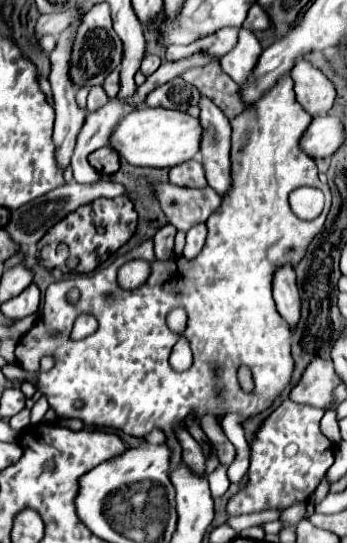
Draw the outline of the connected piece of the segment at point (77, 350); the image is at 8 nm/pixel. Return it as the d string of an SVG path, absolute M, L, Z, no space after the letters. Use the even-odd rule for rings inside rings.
M282 77L282 79L278 81L278 85L274 85L274 89L270 89L264 97L260 97L260 99L254 103L254 109L250 109L250 113L242 113L242 117L232 119L232 129L234 129L234 131L232 131L234 193L230 193L230 197L224 197L222 209L218 209L218 213L214 213L214 215L210 217L210 221L206 221L206 225L208 225L206 245L204 245L202 253L200 253L194 261L186 261L186 257L182 257L182 255L174 255L170 261L164 261L164 263L162 263L162 261L156 261L156 259L154 259L152 241L144 241L140 247L136 247L136 249L132 249L130 253L118 257L118 259L116 259L110 267L106 267L106 269L100 269L100 271L96 271L96 273L92 273L92 275L74 275L74 277L56 281L56 283L52 283L52 285L48 287L46 299L44 299L42 315L38 317L38 321L34 323L34 327L32 327L32 329L18 341L18 345L16 345L16 363L18 363L24 371L36 375L36 387L38 387L38 391L40 391L42 395L46 395L50 407L56 411L58 417L78 417L78 419L84 421L84 425L116 427L116 429L120 429L120 431L124 431L124 433L128 433L128 435L134 435L134 437L146 437L152 429L162 429L162 431L166 433L166 437L168 437L166 443L170 445L170 449L174 449L172 463L176 465L176 463L182 461L182 459L180 459L180 445L178 445L178 441L172 437L172 427L174 427L174 425L184 425L184 419L186 419L186 415L188 415L190 411L196 411L196 417L200 417L202 413L220 415L222 411L226 411L226 413L236 411L236 413L242 417L242 421L244 421L244 419L248 419L250 415L264 411L264 409L274 401L274 397L288 385L290 375L292 375L292 365L294 365L294 361L292 361L292 357L290 357L292 333L290 333L288 323L286 323L286 321L280 317L280 313L276 311L276 303L274 303L274 299L272 299L272 275L274 275L274 269L278 269L278 265L282 265L282 261L286 261L286 263L290 263L290 265L296 265L296 263L300 261L302 253L306 253L306 245L308 245L308 243L314 239L314 235L322 229L322 225L324 225L324 221L326 221L326 215L328 215L328 209L330 209L330 189L328 189L328 185L322 185L322 183L320 183L314 159L312 159L310 155L306 155L306 153L302 151L302 147L300 147L300 137L306 133L306 127L308 127L310 123L312 123L312 115L306 113L306 111L302 109L302 105L298 105L298 101L296 101L296 97L294 97L292 83L290 83L290 77ZM304 185L308 185L308 187L318 187L318 189L322 189L322 193L326 195L326 207L324 207L324 211L322 211L316 219L312 219L312 221L302 221L302 219L298 219L298 217L292 213L290 205L288 205L288 195L290 195L290 191L294 191L294 189L298 189L298 187L304 187ZM132 259L144 259L144 261L148 261L152 271L150 271L150 277L146 279L146 283L142 283L140 287L136 287L136 289L122 289L122 287L118 285L116 275L118 275L118 269L120 269L124 263L132 261ZM72 287L80 289L80 301L78 301L76 305L66 303L66 293L68 293ZM174 307L182 307L182 309L186 311L186 315L188 315L184 333L176 333L176 331L172 331L172 329L166 325L166 317L168 317L168 313L170 313ZM82 313L94 315L96 321L98 321L98 329L96 329L90 337L84 337L82 341L70 341L68 335L70 335L70 331L72 331L72 323L74 323L76 317L82 315ZM180 335L184 335L184 337L188 339L190 349L192 349L192 353L194 353L194 363L192 363L192 367L190 367L188 371L184 371L184 373L176 373L176 371L170 367L170 363L168 363L170 351L172 351L172 347L176 345L176 341L180 339ZM48 353L54 355L56 365L54 365L48 373L42 373L42 371L40 371L40 357L42 357L42 355L48 355ZM242 365L250 367L250 371L252 371L254 389L252 389L250 393L242 391L242 387L240 387L240 383L238 383L238 369L240 369ZM218 389L222 389L220 395L216 393Z

